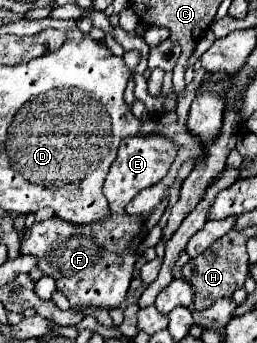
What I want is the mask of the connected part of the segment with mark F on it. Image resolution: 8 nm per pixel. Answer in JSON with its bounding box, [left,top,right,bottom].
[21,214,145,310]

